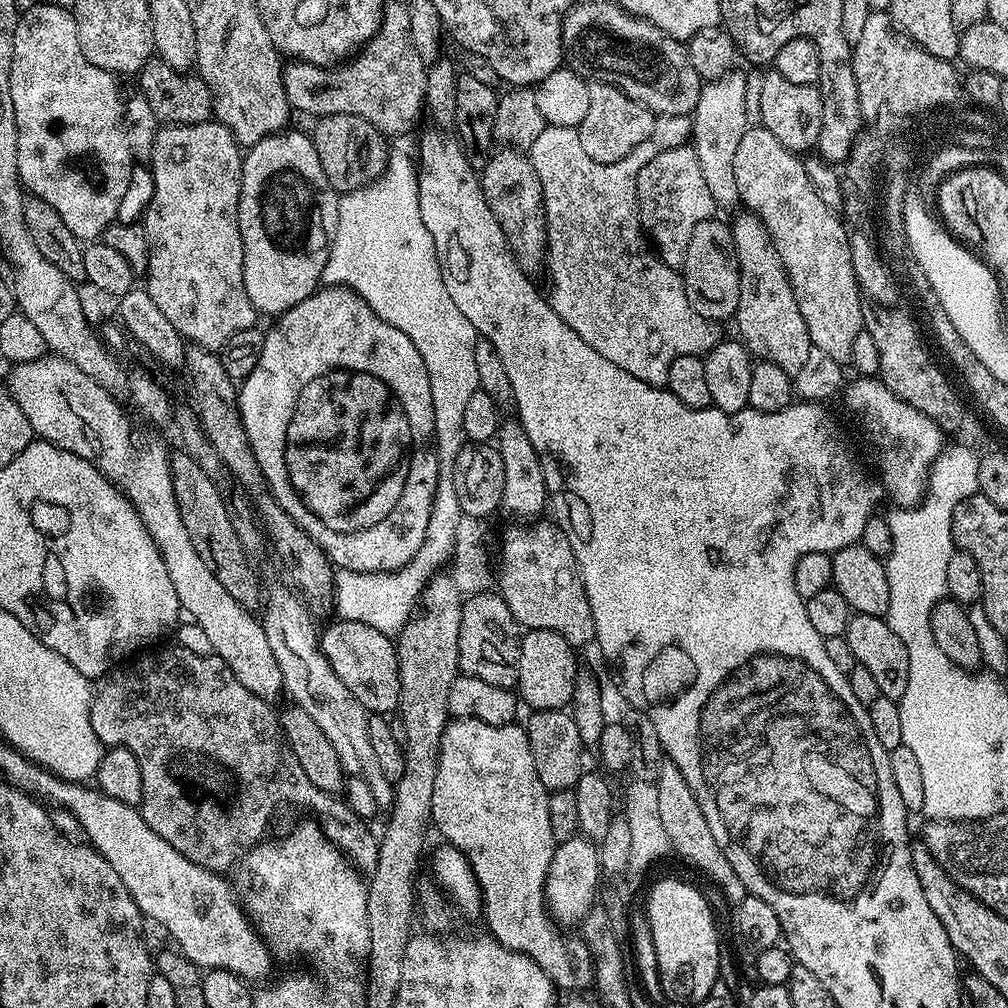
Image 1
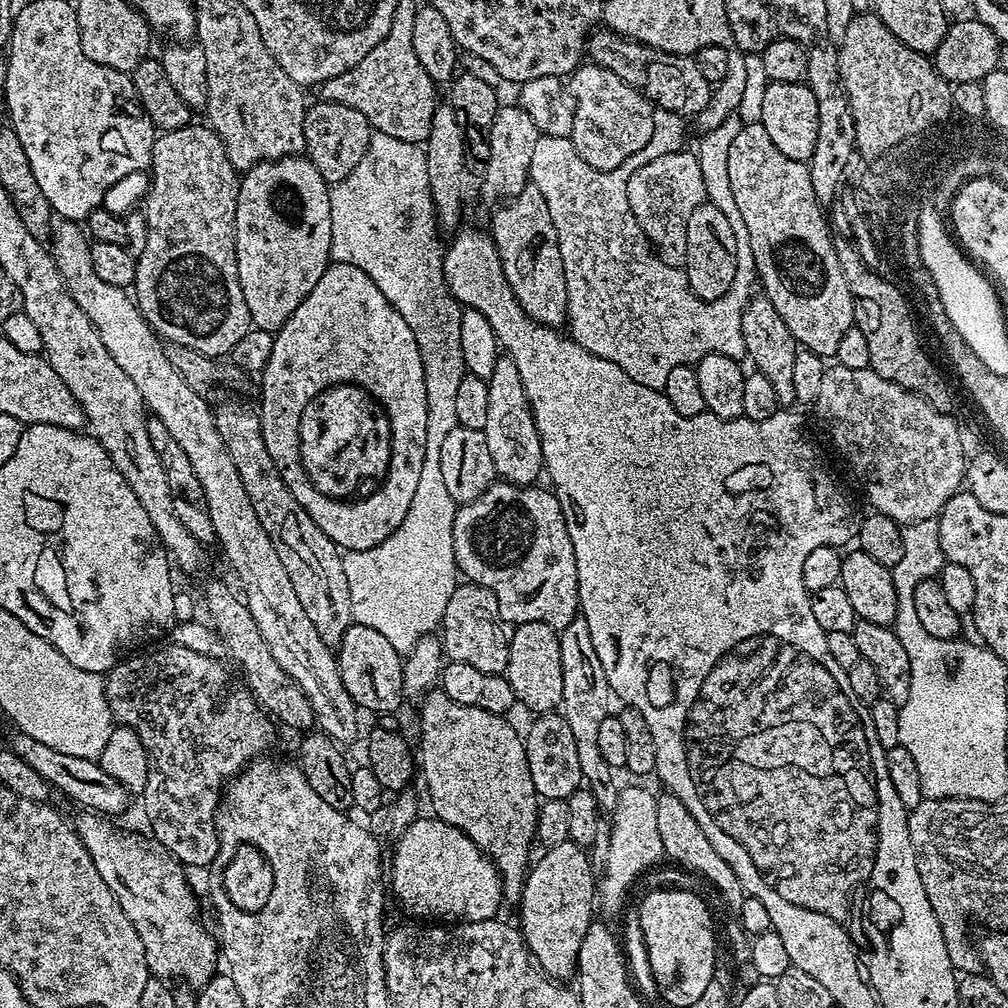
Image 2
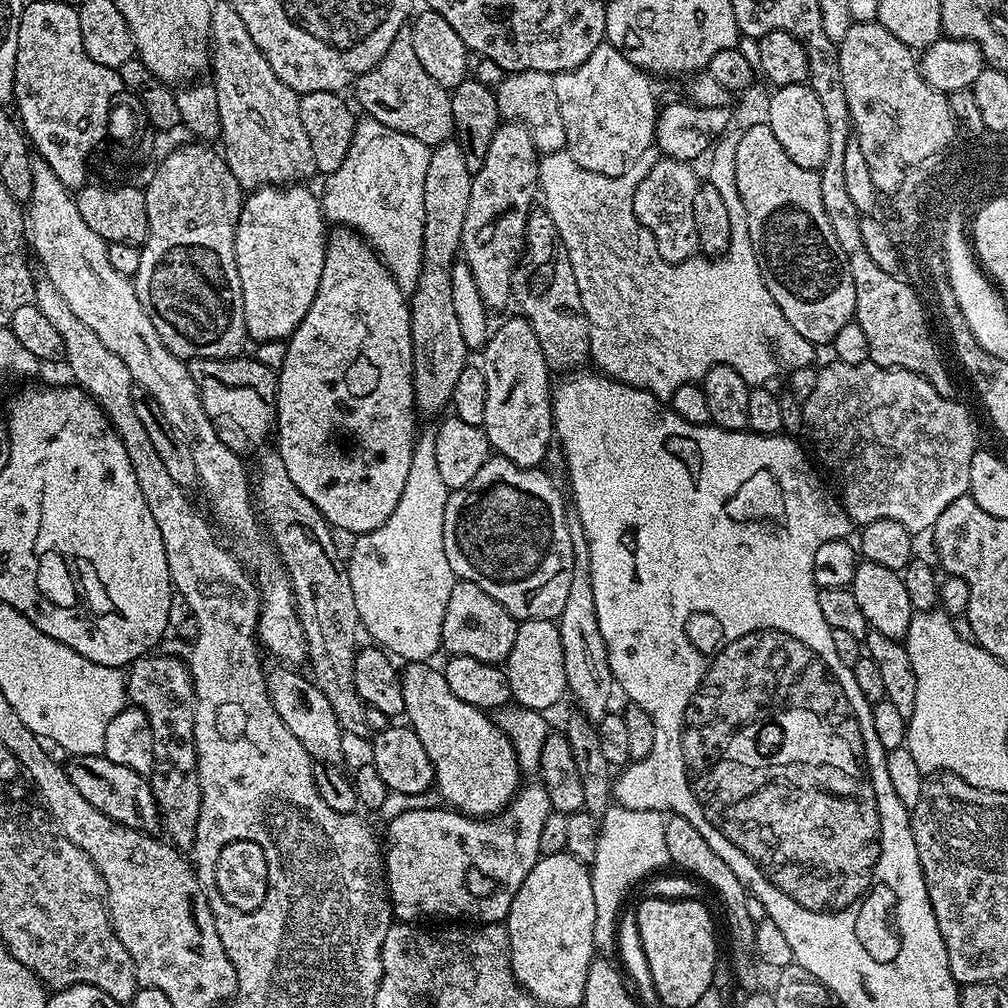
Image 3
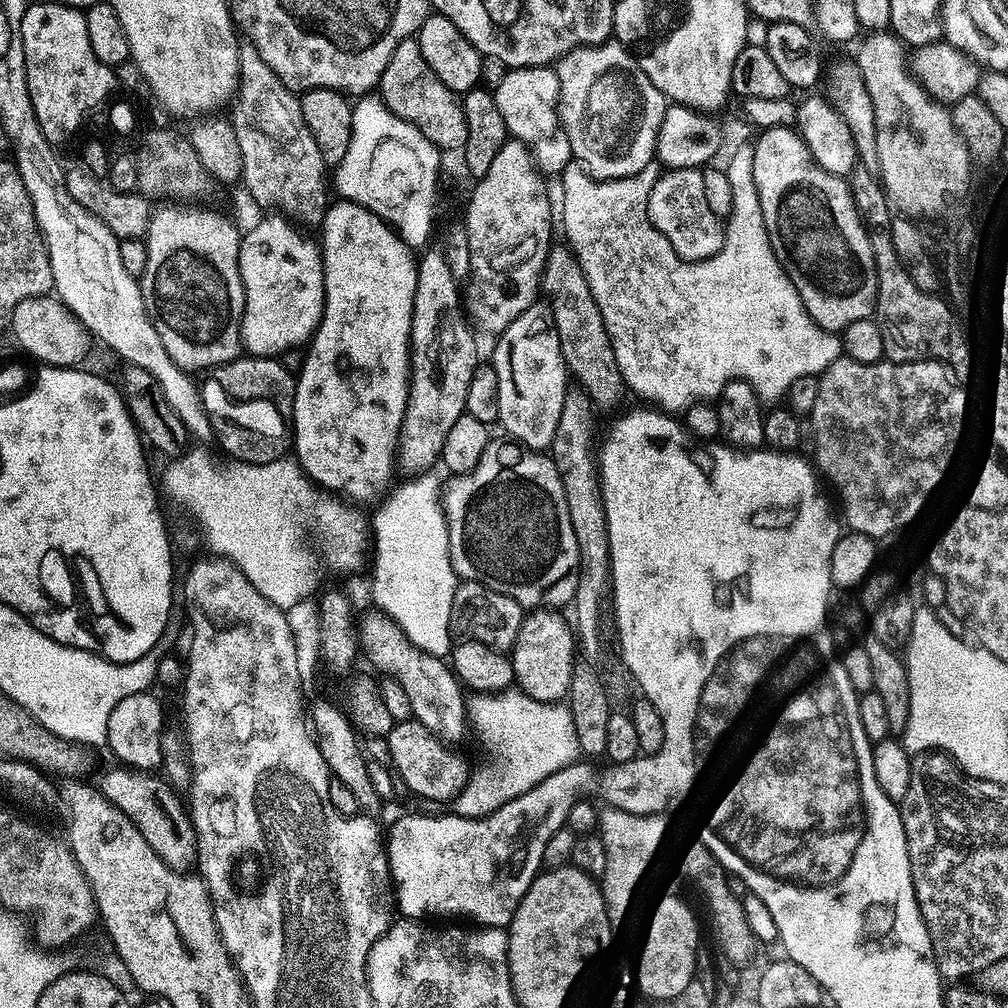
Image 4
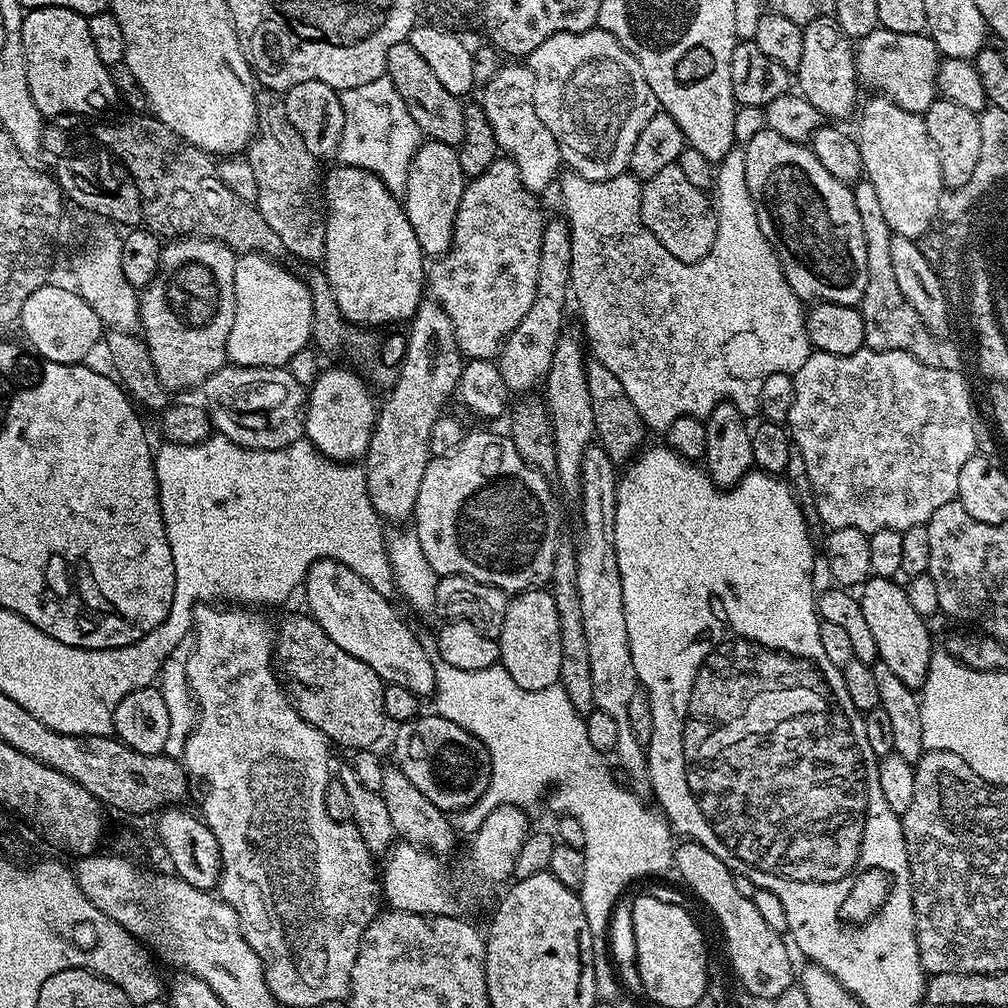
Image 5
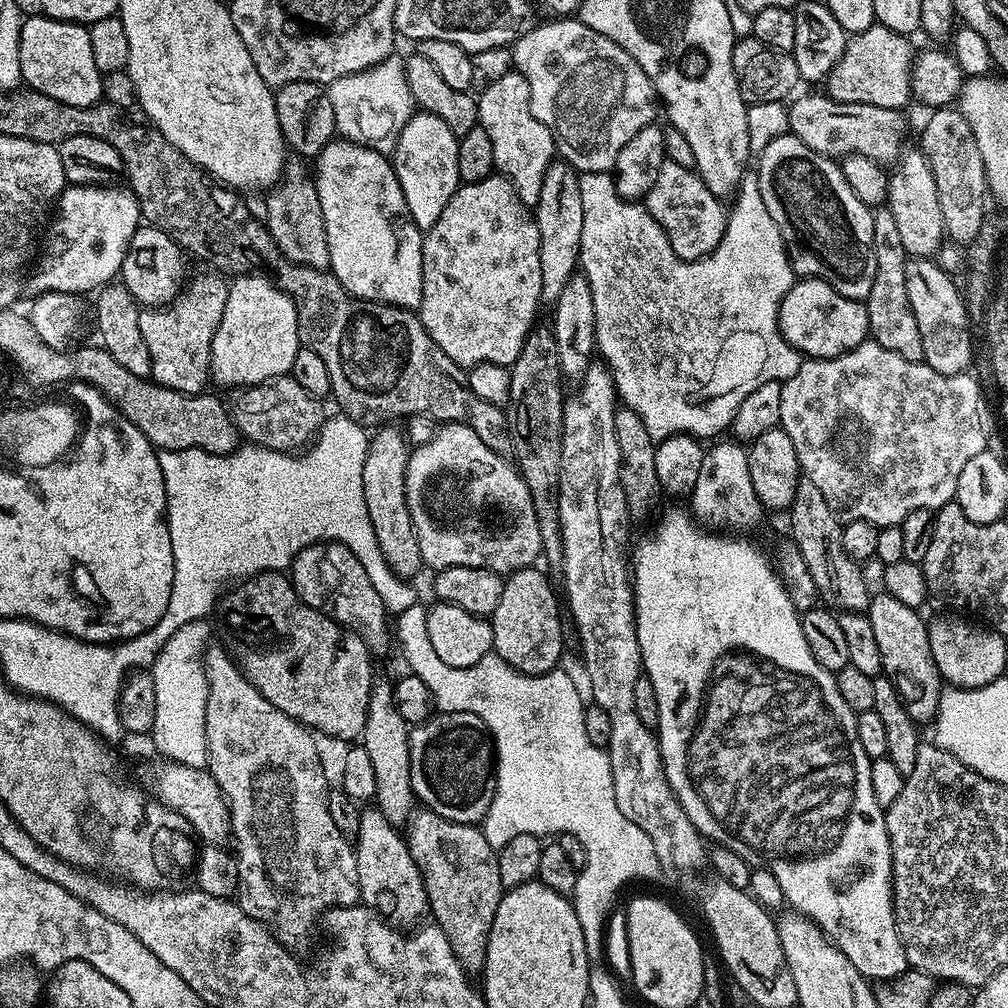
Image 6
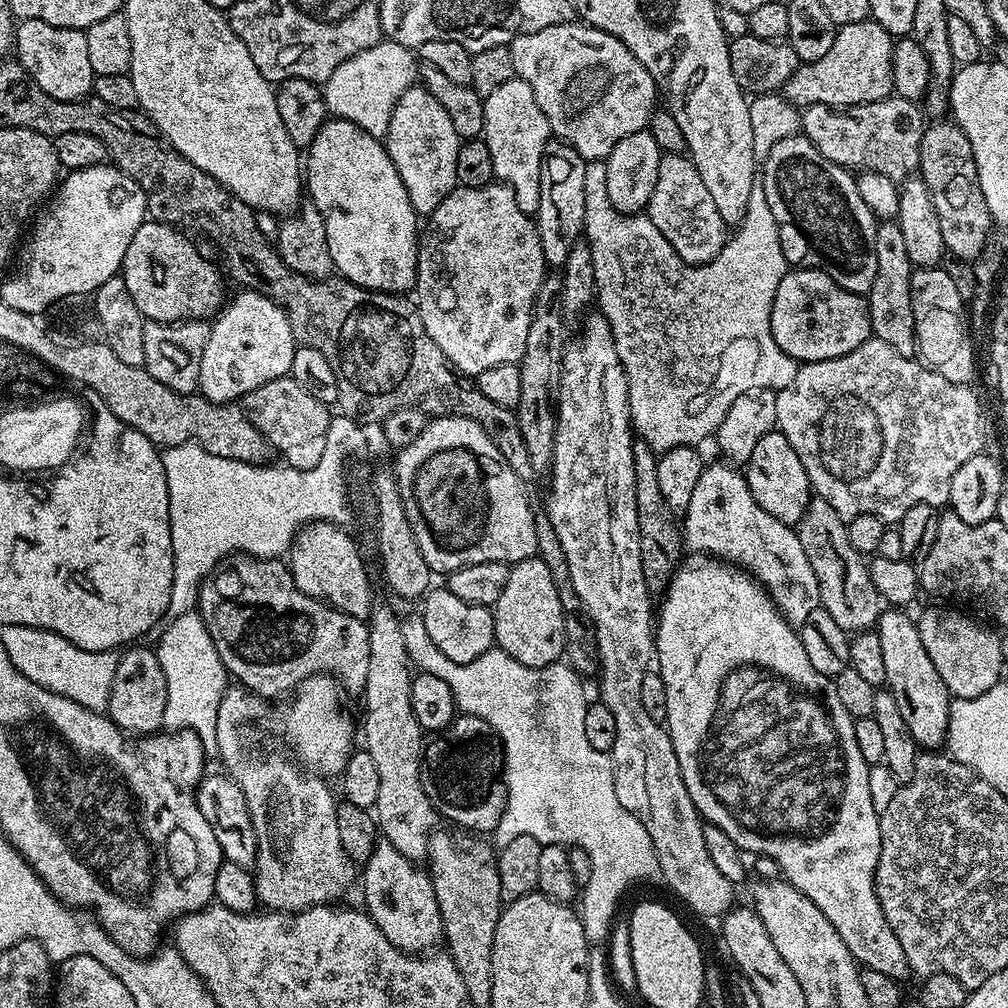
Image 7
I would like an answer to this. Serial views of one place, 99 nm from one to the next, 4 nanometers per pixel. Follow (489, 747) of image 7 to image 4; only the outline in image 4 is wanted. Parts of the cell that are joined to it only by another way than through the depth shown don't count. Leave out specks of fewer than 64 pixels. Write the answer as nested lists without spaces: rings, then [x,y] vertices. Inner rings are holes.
[[[416,719],[393,723],[386,737],[388,760],[395,775],[413,792],[424,800],[450,802],[468,784],[470,767],[452,748],[443,744],[441,737]]]

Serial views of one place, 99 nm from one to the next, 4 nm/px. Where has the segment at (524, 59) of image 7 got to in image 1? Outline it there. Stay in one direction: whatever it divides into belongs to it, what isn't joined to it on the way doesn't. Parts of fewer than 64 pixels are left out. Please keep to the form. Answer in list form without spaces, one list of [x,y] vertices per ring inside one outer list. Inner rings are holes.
[[[589,83],[590,106],[586,109],[586,118],[582,118],[580,141],[582,150],[594,158],[594,162],[618,162],[638,146],[638,142],[653,139],[652,121],[654,114],[649,108],[643,108],[637,100],[632,100],[622,90],[609,84]]]

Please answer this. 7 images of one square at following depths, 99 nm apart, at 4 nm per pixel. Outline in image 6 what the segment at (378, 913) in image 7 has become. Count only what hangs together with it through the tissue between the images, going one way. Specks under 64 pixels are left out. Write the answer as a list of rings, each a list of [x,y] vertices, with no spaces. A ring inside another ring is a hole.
[[[368,807],[360,813],[358,830],[354,837],[361,901],[389,921],[408,924],[428,912],[424,879],[414,858],[410,858],[408,841],[401,829],[391,824],[380,808]]]

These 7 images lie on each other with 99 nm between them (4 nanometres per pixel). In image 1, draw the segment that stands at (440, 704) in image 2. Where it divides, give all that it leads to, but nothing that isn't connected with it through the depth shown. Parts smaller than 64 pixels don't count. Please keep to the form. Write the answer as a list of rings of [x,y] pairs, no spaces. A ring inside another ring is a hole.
[[[474,718],[449,719],[448,724],[444,728],[444,733],[440,739],[440,757],[438,758],[437,773],[434,774],[434,802],[432,803],[431,823],[445,836],[447,843],[454,847],[464,855],[470,862],[470,866],[476,875],[476,881],[480,887],[480,902],[482,905],[482,920],[488,923],[487,931],[502,946],[506,946],[515,952],[526,954],[534,962],[538,962],[538,966],[542,966],[542,970],[552,979],[552,983],[557,989],[564,988],[584,988],[593,983],[594,965],[592,963],[592,955],[590,950],[584,945],[584,941],[579,935],[563,936],[561,929],[552,918],[551,912],[548,911],[544,902],[544,879],[548,873],[548,867],[552,861],[552,855],[556,849],[557,841],[554,834],[550,830],[550,806],[548,805],[549,791],[544,788],[542,782],[539,781],[538,773],[534,768],[533,755],[530,752],[530,742],[527,741],[525,729],[519,723],[513,722],[503,724],[502,726],[490,726],[490,722],[478,722]]]

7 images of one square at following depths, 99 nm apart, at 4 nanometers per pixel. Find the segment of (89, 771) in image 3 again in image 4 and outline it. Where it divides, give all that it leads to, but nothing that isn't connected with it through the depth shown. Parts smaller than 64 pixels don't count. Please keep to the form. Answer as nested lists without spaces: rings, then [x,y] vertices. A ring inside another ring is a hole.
[[[124,766],[116,767],[118,768],[106,773],[101,782],[98,782],[102,795],[111,804],[118,806],[118,810],[122,810],[122,814],[126,814],[130,818],[130,822],[134,822],[134,826],[138,826],[138,834],[142,834],[142,838],[146,838],[146,843],[149,844],[150,850],[154,850],[154,854],[158,854],[158,858],[162,858],[162,862],[166,862],[166,866],[170,866],[174,871],[182,873],[195,869],[198,864],[196,831],[192,825],[192,817],[185,801],[181,797],[179,800],[172,793],[173,785],[167,779],[161,778],[159,780],[156,774],[149,774],[144,770],[131,770]]]

